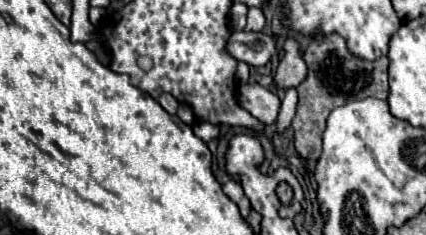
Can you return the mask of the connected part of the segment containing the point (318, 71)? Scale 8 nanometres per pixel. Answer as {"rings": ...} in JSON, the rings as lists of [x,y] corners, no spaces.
{"rings":[[[333,32],[325,36],[315,36],[313,42],[309,42],[309,46],[303,52],[303,60],[307,64],[307,78],[297,86],[299,104],[297,104],[297,116],[293,120],[295,148],[301,154],[301,158],[317,160],[321,156],[321,134],[325,130],[325,120],[331,110],[347,102],[363,100],[369,96],[387,100],[389,58],[383,56],[373,62],[367,62],[351,54],[347,48],[347,40],[337,32]]]}

